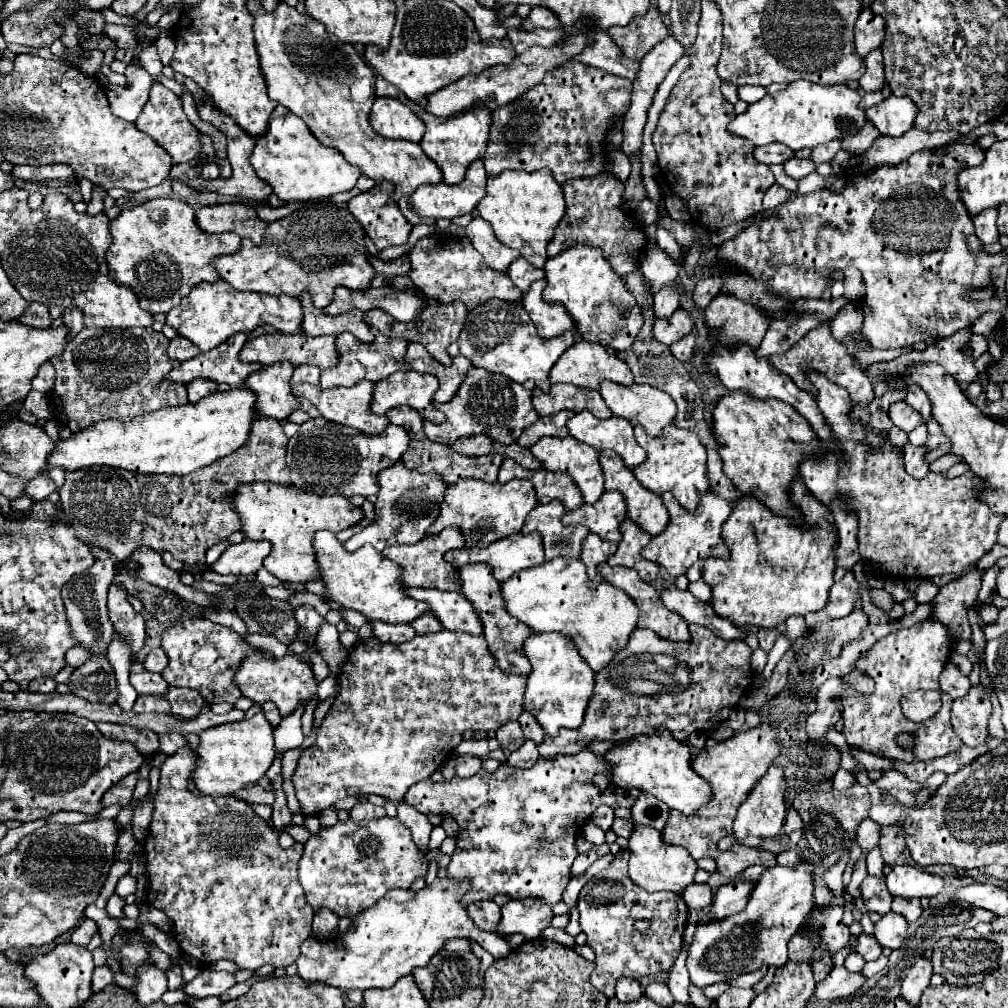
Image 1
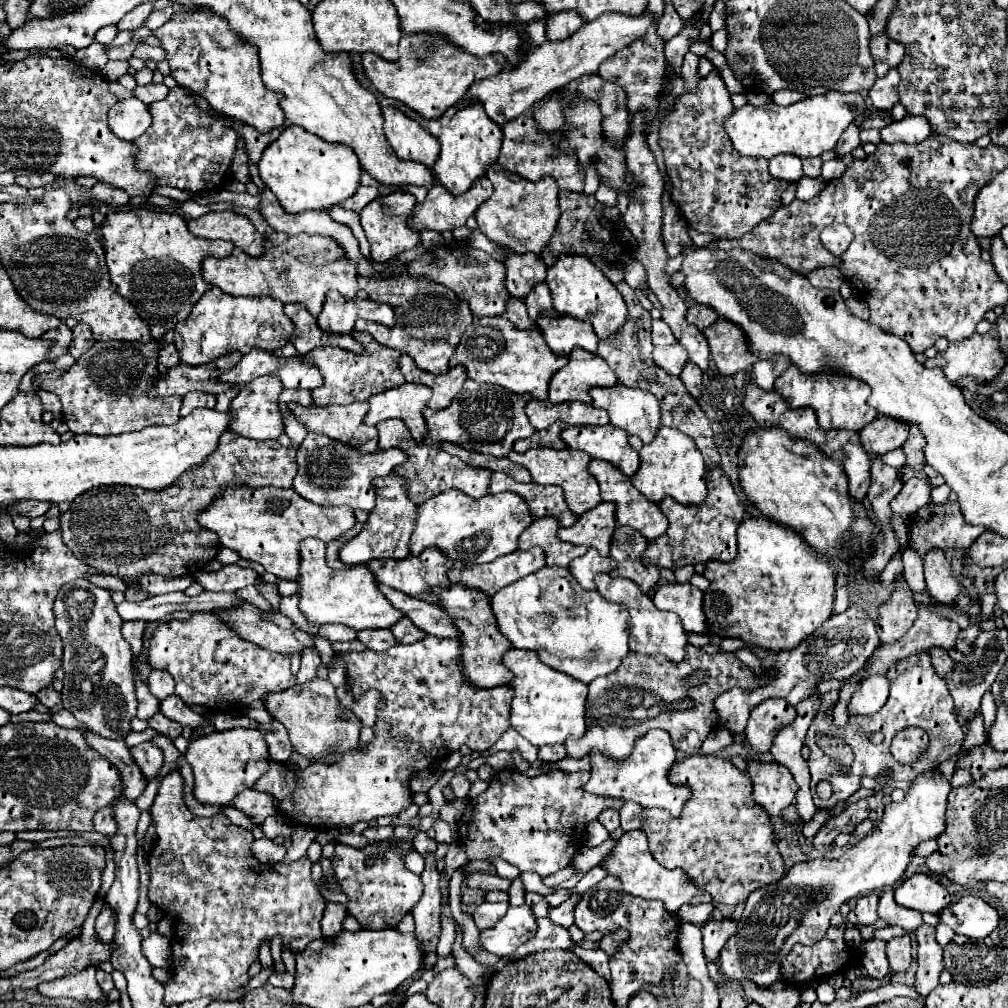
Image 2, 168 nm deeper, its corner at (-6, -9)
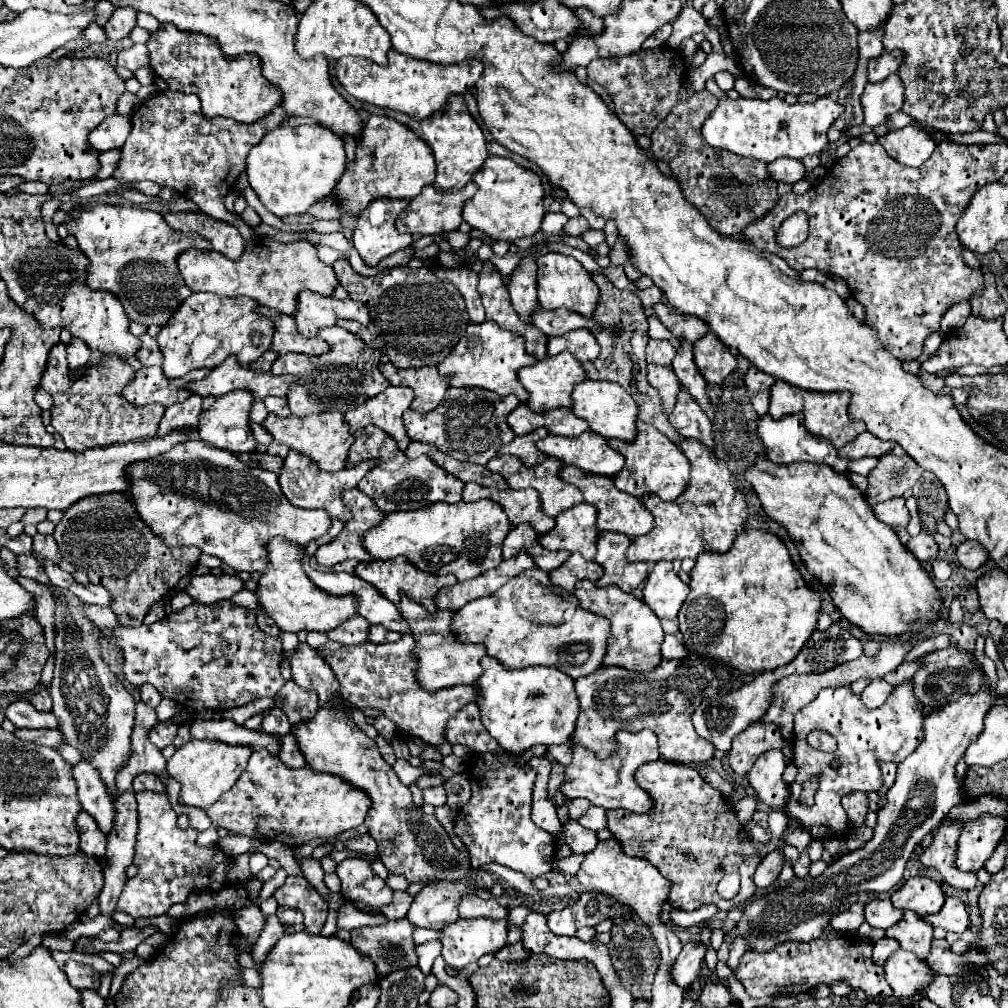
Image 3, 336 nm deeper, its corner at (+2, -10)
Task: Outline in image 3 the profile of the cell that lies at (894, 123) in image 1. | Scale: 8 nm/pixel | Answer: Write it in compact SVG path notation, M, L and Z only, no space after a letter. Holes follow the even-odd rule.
M916 127L894 129L878 141L892 159L908 167L920 167L936 147L934 139L926 131Z

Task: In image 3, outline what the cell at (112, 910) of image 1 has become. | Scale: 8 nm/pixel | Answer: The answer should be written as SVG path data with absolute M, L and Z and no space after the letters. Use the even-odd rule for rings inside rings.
M80 761L72 767L72 779L78 785L78 801L82 809L96 819L104 833L108 833L114 819L114 801L108 797L100 773L92 765Z

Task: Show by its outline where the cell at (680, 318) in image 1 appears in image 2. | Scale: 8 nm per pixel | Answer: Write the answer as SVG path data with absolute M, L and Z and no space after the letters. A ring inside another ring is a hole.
M676 342L672 346L666 346L664 350L654 348L654 362L662 366L668 374L680 374L684 364L688 362L688 354L684 354L684 346Z

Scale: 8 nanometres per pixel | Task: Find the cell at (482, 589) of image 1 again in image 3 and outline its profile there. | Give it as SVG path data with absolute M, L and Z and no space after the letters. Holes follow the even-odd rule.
M402 597L396 605L400 615L408 621L408 627L412 631L412 637L416 639L416 683L424 687L424 691L438 691L444 687L454 685L474 685L476 679L482 675L480 659L486 655L484 645L472 645L472 643L460 643L454 633L450 631L452 623L452 611L436 611L434 615L426 613L426 609L420 603L414 603L408 597Z

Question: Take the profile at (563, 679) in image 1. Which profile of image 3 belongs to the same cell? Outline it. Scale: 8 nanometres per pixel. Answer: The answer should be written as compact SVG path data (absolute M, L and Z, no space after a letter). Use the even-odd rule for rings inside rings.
M482 657L480 665L484 673L480 675L476 689L480 719L484 729L496 743L508 753L524 753L532 745L562 745L568 743L576 719L578 719L578 697L574 691L574 681L568 679L556 667L528 667L506 671L496 659Z

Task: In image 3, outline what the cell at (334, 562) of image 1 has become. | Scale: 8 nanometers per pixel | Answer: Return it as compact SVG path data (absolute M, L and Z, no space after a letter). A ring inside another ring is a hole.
M270 539L268 543L268 571L262 573L258 587L256 587L256 597L258 597L258 607L274 619L274 623L282 631L298 633L298 631L332 631L338 627L344 619L356 615L356 599L352 595L346 597L332 597L324 593L322 589L314 587L314 583L308 579L308 575L302 569L302 555L304 549L286 541L286 539Z

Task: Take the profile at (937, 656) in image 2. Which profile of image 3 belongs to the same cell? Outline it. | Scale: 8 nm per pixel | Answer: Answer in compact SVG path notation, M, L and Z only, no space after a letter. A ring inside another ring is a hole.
M912 661L912 663L902 663L900 667L896 667L896 671L888 673L884 679L886 679L886 681L890 681L892 685L902 683L902 681L908 681L908 679L912 679L912 675L918 671L918 667L920 667L920 663L918 663L918 661Z

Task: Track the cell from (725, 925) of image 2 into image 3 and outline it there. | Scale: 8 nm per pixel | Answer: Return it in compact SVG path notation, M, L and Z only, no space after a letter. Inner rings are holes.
M686 943L676 957L676 963L672 965L672 979L680 987L690 987L704 965L704 955L706 955L706 945L696 945L696 943Z

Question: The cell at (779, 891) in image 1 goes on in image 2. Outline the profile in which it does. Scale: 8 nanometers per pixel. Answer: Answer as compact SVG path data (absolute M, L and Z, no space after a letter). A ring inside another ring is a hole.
M938 772L918 776L906 792L906 798L886 806L882 822L874 828L874 832L856 846L848 848L844 856L836 860L814 858L796 862L780 882L754 890L752 916L744 916L740 920L742 930L732 934L726 948L720 952L718 960L722 974L730 982L752 980L758 986L784 982L784 978L780 978L780 962L794 944L808 946L820 940L830 926L830 918L850 898L894 886L910 862L910 850L918 842L936 838L944 832L944 812L950 788L952 786L940 778Z

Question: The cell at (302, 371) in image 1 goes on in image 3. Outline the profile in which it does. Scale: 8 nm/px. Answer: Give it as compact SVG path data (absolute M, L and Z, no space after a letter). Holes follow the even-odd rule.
M268 397L268 399L264 399L264 405L266 405L268 413L274 413L278 417L290 415L290 409L288 409L288 403L284 397Z

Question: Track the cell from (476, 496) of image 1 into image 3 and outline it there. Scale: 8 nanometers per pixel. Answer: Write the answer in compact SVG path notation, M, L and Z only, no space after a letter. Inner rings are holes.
M490 499L474 503L432 503L416 511L394 511L364 535L362 545L374 559L394 559L404 555L414 567L432 575L454 575L466 581L494 569L502 561L502 541L510 531L510 521L500 505Z

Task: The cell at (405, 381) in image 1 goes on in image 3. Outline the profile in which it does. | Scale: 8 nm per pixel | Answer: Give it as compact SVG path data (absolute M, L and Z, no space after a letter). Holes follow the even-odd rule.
M388 387L374 399L368 399L368 403L348 411L344 415L344 423L348 423L352 433L356 433L366 425L380 427L396 441L398 449L404 451L410 439L404 431L402 413L410 407L412 399L414 399L414 393L410 387Z

